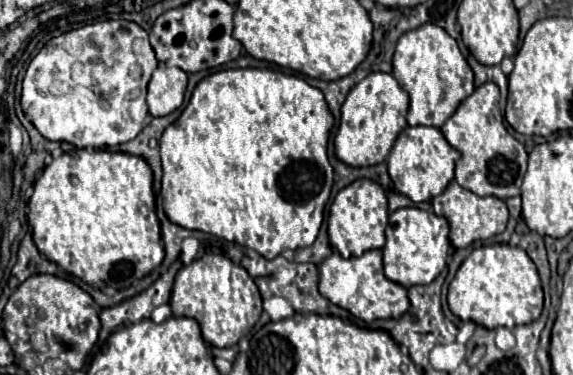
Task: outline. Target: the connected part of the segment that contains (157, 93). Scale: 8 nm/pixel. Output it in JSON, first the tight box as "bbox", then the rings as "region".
{"bbox":[148,63,188,117],"region":[[[160,63],[148,83],[148,107],[152,117],[176,111],[184,101],[188,75],[176,65]]]}

